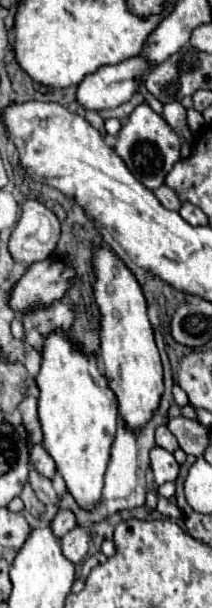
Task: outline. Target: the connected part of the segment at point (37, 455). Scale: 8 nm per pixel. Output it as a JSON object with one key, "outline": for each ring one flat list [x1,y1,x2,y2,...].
{"outline":[[33,444,33,448,29,450,29,456,31,456,31,462,37,468,37,472,41,472,47,478,53,478,53,474,55,474,55,462,47,454,43,444]]}

